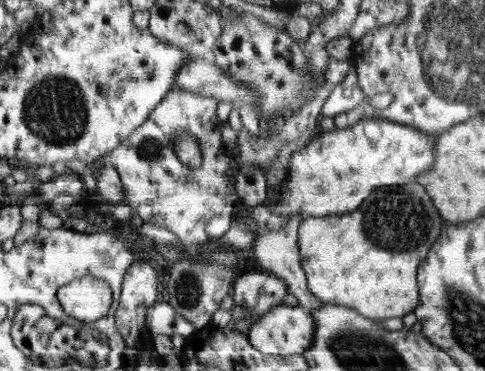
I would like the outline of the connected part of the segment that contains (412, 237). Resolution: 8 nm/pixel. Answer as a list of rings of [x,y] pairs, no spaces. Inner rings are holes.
[[[419,183],[383,186],[375,189],[365,203],[347,214],[305,217],[299,228],[299,249],[302,266],[309,279],[308,286],[325,303],[351,307],[359,311],[361,315],[377,321],[391,319],[391,317],[405,317],[420,304],[417,271],[421,263],[427,259],[431,247],[439,241],[443,223],[445,221],[435,209],[429,193]]]

